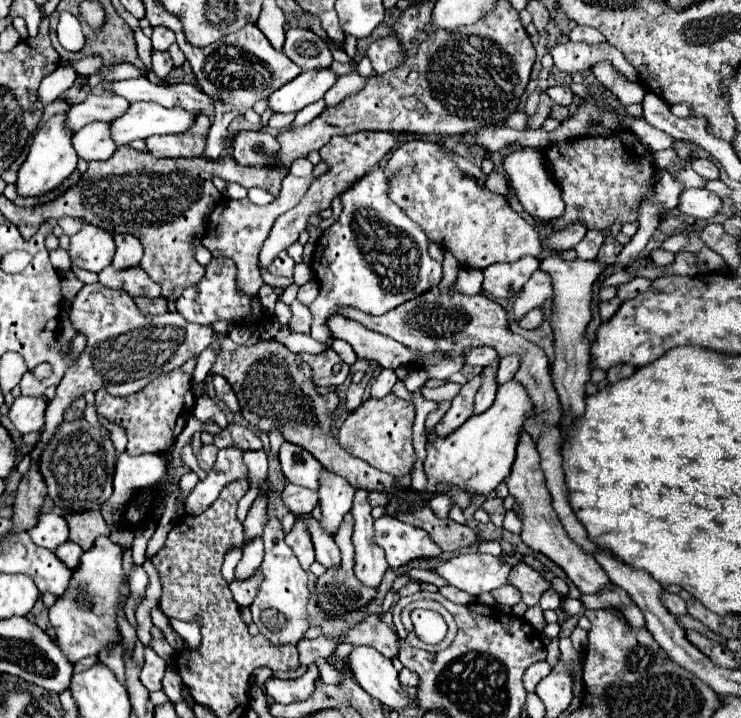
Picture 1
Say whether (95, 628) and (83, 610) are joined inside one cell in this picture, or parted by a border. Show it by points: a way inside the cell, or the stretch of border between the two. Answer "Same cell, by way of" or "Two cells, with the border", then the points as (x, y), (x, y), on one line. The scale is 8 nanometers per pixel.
Same cell, by way of (90, 618)

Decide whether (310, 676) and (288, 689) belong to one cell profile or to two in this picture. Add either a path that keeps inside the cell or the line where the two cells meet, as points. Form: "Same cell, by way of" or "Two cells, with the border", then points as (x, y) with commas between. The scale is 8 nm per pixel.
Same cell, by way of (299, 686)

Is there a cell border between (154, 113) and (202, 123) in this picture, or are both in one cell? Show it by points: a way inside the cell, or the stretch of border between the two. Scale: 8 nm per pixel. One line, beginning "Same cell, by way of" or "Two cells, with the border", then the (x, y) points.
Two cells, with the border (145, 139), (150, 138), (154, 135), (186, 133), (186, 131), (190, 129), (192, 125), (194, 125), (194, 121), (197, 117), (197, 114)

